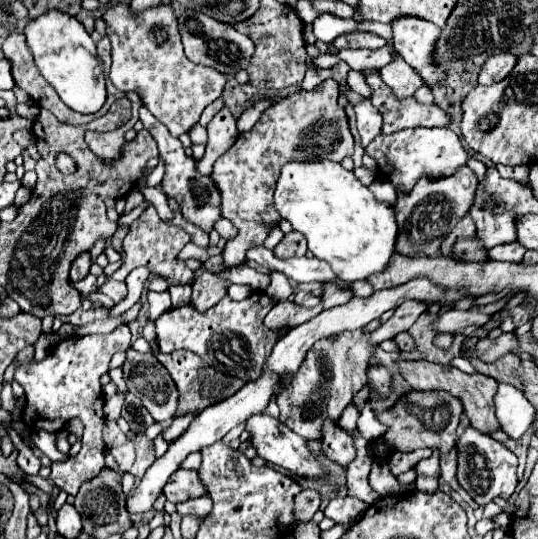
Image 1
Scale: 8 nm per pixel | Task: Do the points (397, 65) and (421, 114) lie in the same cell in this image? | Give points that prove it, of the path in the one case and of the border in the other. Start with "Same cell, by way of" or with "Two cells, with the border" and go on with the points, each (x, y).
Two cells, with the border (378, 71), (381, 74), (383, 81), (388, 85), (388, 88), (391, 88), (395, 92), (395, 95), (397, 97), (405, 98), (414, 96)

